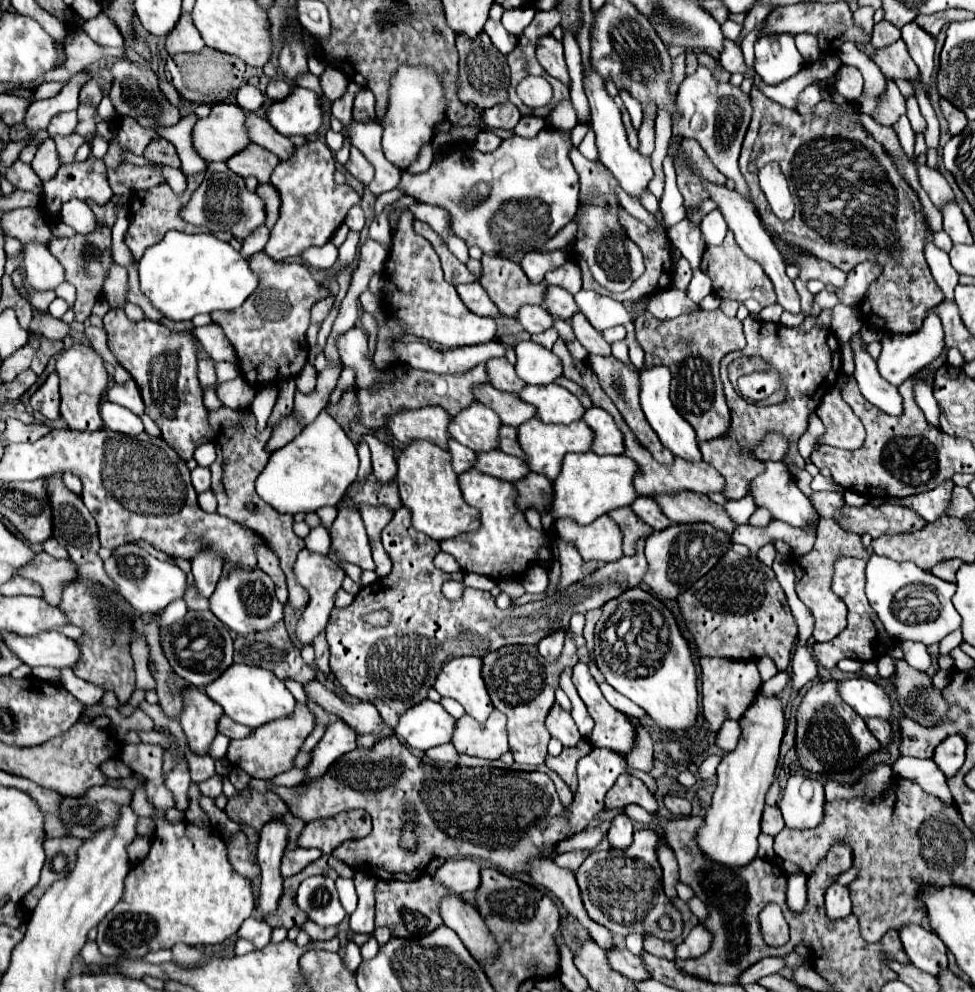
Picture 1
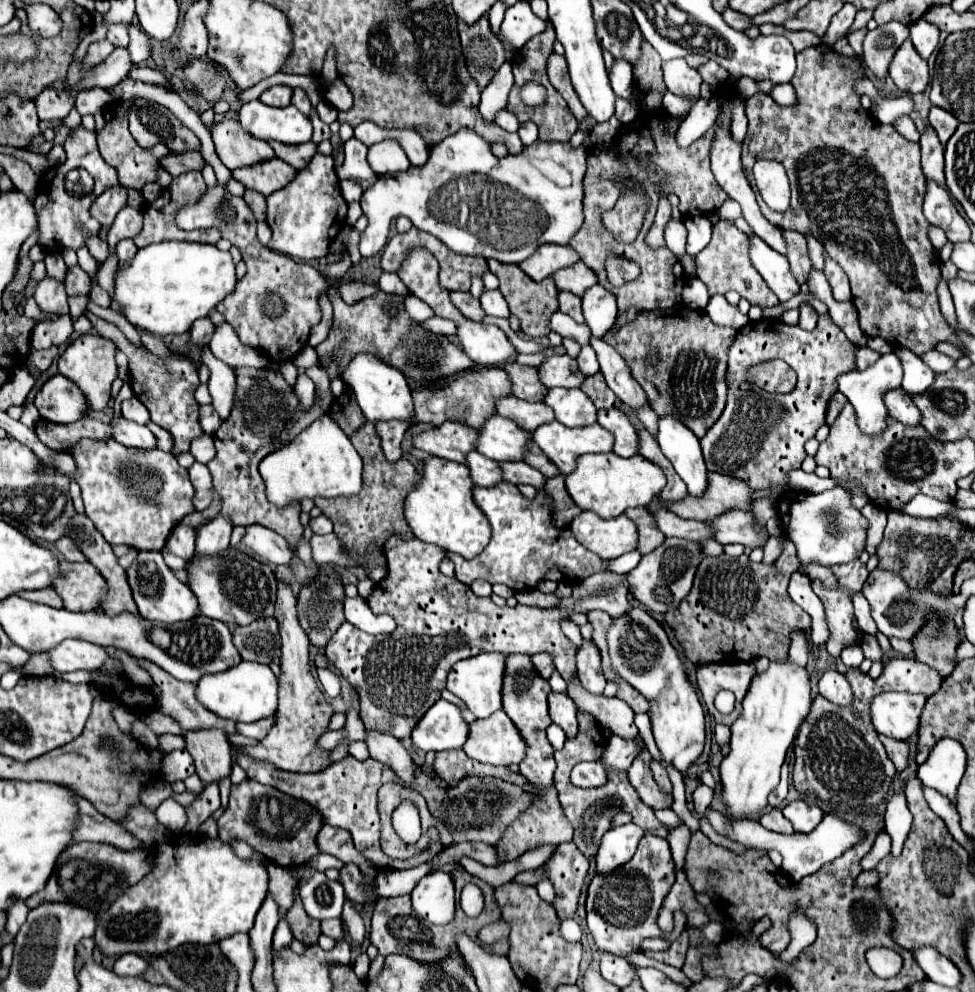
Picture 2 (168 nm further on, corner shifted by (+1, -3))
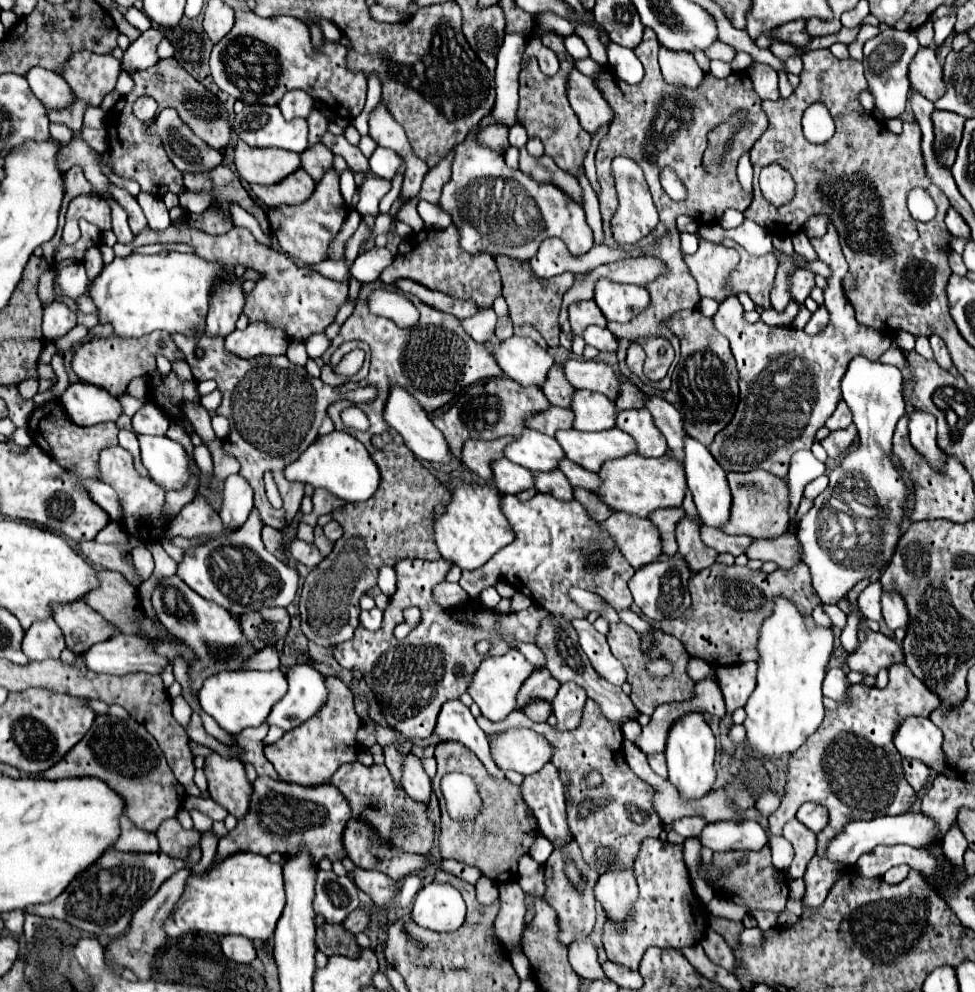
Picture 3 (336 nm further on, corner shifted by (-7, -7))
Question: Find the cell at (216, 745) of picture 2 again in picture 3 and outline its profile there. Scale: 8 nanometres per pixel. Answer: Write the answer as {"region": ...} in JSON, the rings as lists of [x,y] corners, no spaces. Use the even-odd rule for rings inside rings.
{"region":[[[211,753],[205,757],[205,777],[209,781],[209,795],[229,813],[241,819],[247,813],[251,783],[245,777],[243,763],[233,757]]]}

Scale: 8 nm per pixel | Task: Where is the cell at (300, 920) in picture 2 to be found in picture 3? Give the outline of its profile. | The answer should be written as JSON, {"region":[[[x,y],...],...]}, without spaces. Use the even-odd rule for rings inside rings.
{"region":[[[319,925],[315,945],[325,955],[345,955],[355,957],[359,955],[359,945],[353,941],[353,935],[347,933],[341,925]]]}

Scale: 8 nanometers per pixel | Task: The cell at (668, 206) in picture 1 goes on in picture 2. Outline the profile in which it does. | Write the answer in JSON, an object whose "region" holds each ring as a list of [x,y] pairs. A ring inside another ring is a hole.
{"region":[[[671,219],[665,227],[665,241],[667,241],[667,247],[679,257],[685,253],[685,239],[687,239],[687,229],[681,221],[675,221]]]}

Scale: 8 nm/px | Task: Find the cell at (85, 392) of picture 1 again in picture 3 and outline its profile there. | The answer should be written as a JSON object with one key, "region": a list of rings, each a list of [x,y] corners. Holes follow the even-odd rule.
{"region":[[[155,331],[151,335],[145,335],[143,339],[119,339],[117,335],[111,335],[107,339],[99,337],[99,339],[85,341],[75,351],[71,367],[77,373],[77,377],[81,377],[83,381],[105,389],[113,397],[119,397],[119,395],[123,395],[123,391],[127,389],[127,383],[135,375],[147,375],[149,371],[155,369],[155,355],[157,353],[165,355],[169,361],[183,359],[183,353],[171,341],[171,335],[167,335],[165,331]]]}

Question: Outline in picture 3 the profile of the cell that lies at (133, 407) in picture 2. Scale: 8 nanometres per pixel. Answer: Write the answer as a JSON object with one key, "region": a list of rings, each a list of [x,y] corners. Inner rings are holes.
{"region":[[[145,403],[135,415],[133,415],[133,431],[145,433],[145,435],[165,435],[169,427],[167,415],[157,409],[153,403]]]}

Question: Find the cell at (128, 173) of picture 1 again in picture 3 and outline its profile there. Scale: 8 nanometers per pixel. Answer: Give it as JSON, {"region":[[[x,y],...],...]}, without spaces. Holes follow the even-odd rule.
{"region":[[[81,195],[68,206],[61,240],[63,244],[74,244],[78,241],[80,218],[97,225],[101,231],[111,229],[111,207],[107,207],[107,201],[97,195]]]}

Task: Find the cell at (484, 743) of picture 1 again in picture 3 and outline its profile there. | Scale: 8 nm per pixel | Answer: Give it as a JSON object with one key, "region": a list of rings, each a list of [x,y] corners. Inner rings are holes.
{"region":[[[513,727],[489,741],[491,759],[503,771],[517,771],[523,775],[537,773],[543,763],[551,761],[551,745],[545,737],[527,727]]]}

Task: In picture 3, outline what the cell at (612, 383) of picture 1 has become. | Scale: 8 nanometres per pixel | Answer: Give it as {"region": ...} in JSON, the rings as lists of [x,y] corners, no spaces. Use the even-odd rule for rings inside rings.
{"region":[[[685,513],[685,517],[677,523],[677,545],[679,553],[687,559],[691,571],[701,571],[717,561],[717,551],[703,545],[699,539],[699,517],[693,519]]]}

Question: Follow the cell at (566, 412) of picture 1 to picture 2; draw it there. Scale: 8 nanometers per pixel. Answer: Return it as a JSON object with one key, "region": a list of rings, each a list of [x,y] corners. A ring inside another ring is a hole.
{"region":[[[555,387],[543,399],[555,409],[555,419],[567,427],[583,427],[597,423],[597,409],[581,389]]]}

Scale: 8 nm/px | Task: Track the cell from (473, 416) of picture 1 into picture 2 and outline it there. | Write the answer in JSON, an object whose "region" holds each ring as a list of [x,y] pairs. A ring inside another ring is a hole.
{"region":[[[493,415],[479,431],[477,451],[495,461],[523,461],[531,441],[533,435],[515,425],[515,421]]]}

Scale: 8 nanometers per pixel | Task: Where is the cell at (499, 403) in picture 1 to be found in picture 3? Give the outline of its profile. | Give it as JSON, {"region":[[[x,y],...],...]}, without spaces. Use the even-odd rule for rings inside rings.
{"region":[[[549,407],[547,411],[531,415],[525,421],[525,425],[529,429],[537,429],[537,431],[553,437],[555,431],[559,431],[559,429],[571,429],[573,413],[571,413],[571,409],[563,409],[563,407]]]}

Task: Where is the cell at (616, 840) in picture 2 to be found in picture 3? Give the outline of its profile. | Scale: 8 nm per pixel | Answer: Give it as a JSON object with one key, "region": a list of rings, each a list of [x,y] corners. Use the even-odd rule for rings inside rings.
{"region":[[[633,869],[603,873],[595,885],[595,899],[601,901],[603,909],[611,919],[621,923],[627,911],[637,901],[637,883]]]}

